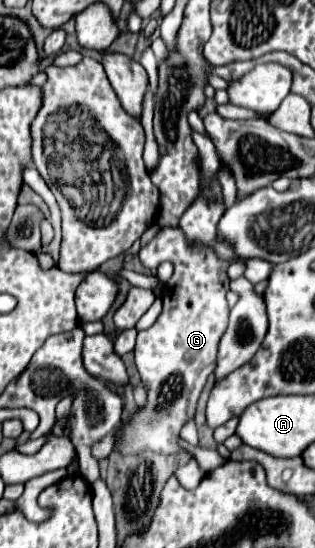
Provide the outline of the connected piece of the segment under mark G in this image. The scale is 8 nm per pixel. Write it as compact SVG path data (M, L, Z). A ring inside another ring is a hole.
M162 227L152 241L140 249L140 261L145 267L170 261L174 273L162 287L162 313L150 329L138 333L134 347L136 367L148 391L148 405L138 411L130 427L118 433L116 445L122 453L130 455L140 453L140 449L176 453L180 451L176 443L180 427L194 417L196 401L208 375L216 367L218 341L230 314L226 294L230 289L228 267L232 261L220 261L220 257L212 253L212 245L190 243L178 227Z

